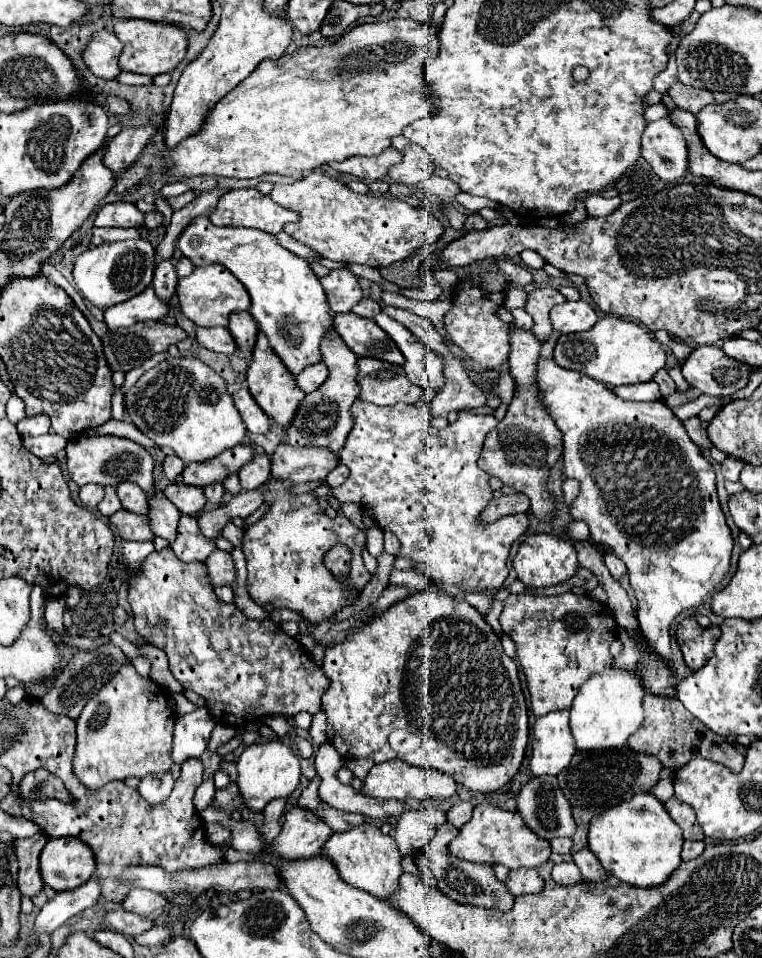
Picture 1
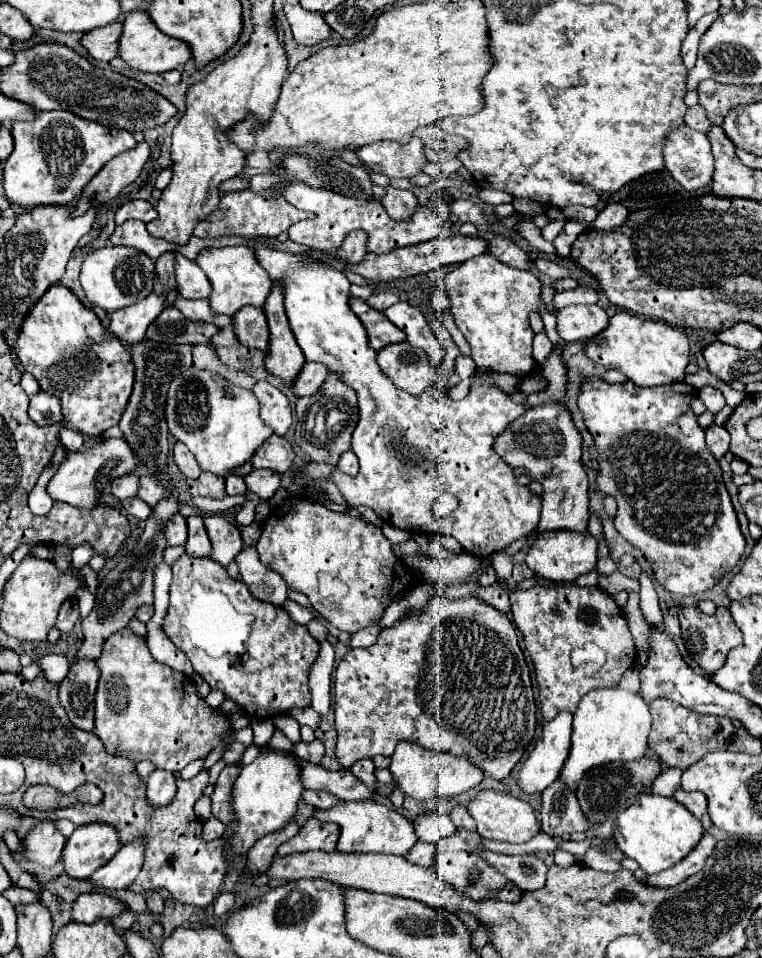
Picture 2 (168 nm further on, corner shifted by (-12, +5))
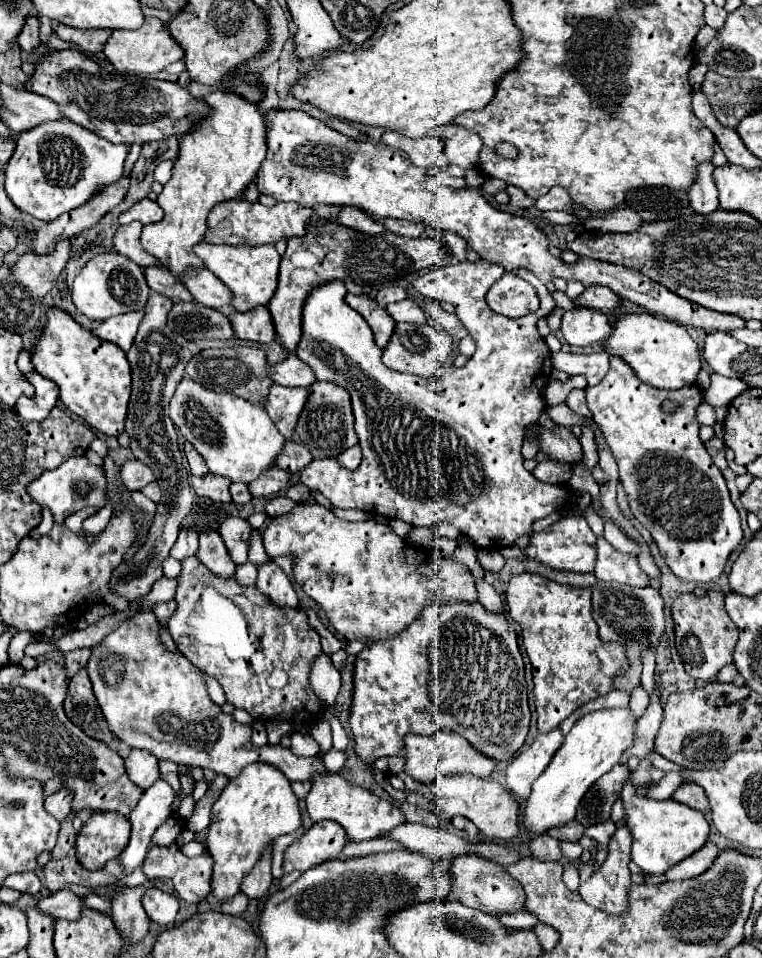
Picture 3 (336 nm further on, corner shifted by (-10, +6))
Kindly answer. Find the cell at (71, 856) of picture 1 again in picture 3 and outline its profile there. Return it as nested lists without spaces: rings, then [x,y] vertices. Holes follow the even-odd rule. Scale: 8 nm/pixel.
[[[94,812],[86,824],[82,826],[78,838],[76,838],[76,850],[78,850],[78,860],[82,862],[84,868],[88,870],[100,870],[104,864],[116,856],[122,854],[122,850],[128,846],[130,840],[130,822],[126,816],[116,814],[116,812]]]

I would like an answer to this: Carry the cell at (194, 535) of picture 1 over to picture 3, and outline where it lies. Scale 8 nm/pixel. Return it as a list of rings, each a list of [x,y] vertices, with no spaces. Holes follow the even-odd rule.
[[[228,518],[224,526],[220,526],[220,536],[236,564],[248,562],[248,544],[252,536],[252,526],[242,518]]]

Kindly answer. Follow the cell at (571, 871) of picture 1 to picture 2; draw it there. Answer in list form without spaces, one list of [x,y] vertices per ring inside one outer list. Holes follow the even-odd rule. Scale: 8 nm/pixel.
[[[560,849],[554,851],[554,861],[556,861],[558,867],[564,867],[564,869],[568,869],[568,867],[572,867],[572,865],[578,865],[578,859],[576,859],[574,855],[564,853],[564,851],[560,851]]]

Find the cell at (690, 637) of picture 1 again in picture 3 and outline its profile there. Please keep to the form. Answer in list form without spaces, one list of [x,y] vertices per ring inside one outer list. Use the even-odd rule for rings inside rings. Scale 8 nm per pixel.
[[[708,590],[702,598],[696,598],[692,592],[680,594],[672,604],[672,618],[676,628],[676,650],[686,672],[692,678],[714,682],[722,666],[732,662],[732,650],[738,638],[736,624],[724,610],[724,592]]]

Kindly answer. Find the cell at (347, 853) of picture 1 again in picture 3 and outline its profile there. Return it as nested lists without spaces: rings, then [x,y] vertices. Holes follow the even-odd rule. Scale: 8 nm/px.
[[[324,772],[324,774],[312,774],[312,790],[306,796],[306,810],[312,822],[322,822],[322,820],[334,820],[340,826],[344,826],[348,840],[368,840],[368,838],[378,838],[384,832],[392,830],[392,826],[398,826],[400,822],[406,822],[402,812],[392,806],[388,800],[374,796],[362,786],[352,784],[338,772]]]

